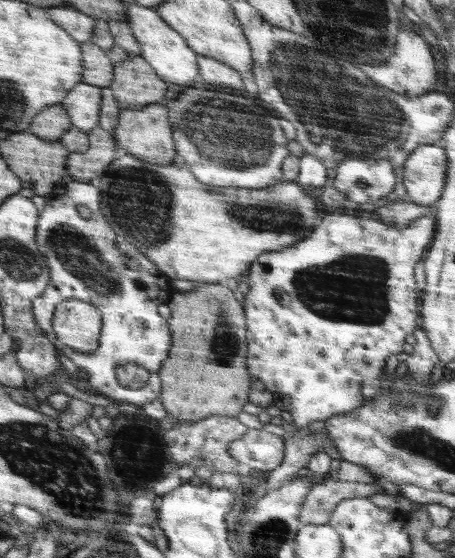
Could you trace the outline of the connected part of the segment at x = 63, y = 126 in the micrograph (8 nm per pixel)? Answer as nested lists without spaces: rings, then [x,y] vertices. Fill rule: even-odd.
[[[55,103],[55,105],[43,107],[43,110],[31,119],[28,131],[45,141],[59,142],[61,135],[73,126],[65,108],[61,103]]]

